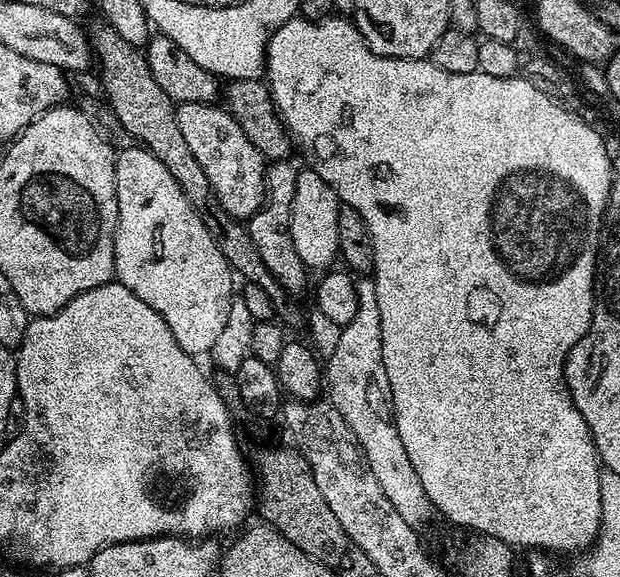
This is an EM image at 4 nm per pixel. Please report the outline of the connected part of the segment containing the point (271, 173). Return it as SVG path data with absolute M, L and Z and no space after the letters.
M289 159L276 160L266 166L266 199L263 200L258 213L251 216L246 229L256 245L256 251L268 270L272 270L272 278L284 286L284 290L291 294L299 294L306 288L308 269L304 262L300 262L300 254L296 254L296 246L292 246L290 237L290 215L292 214L292 198L296 194L296 178L299 174L297 167L290 165Z

